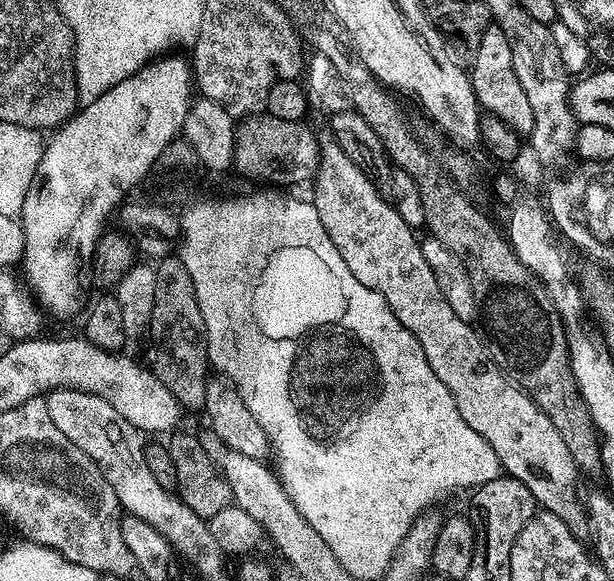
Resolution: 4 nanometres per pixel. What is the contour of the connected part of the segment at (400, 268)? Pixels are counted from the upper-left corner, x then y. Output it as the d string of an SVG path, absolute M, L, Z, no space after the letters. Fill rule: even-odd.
M335 143L321 146L316 185L317 190L311 194L313 206L319 211L319 219L339 255L343 255L343 263L351 267L351 275L363 287L383 295L395 319L419 339L431 371L451 391L467 427L479 431L491 443L491 451L495 451L502 470L523 483L544 512L559 515L576 537L584 538L589 533L589 518L585 516L579 493L577 497L579 468L571 451L567 451L567 443L563 443L563 435L559 435L555 423L547 419L528 393L519 389L495 363L482 334L470 322L455 315L431 267L427 267L427 259L423 259L421 241L415 230L403 223L399 211Z

